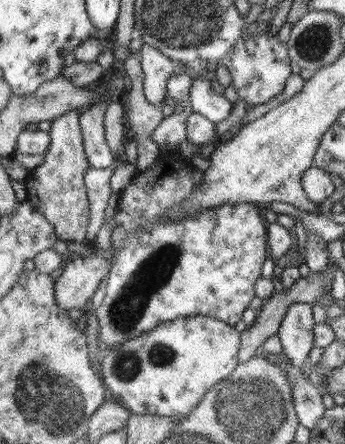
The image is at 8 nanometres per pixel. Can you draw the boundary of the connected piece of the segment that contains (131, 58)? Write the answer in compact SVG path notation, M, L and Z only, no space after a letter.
M132 52L132 54L128 55L128 58L126 58L124 71L126 71L126 75L132 80L132 88L130 88L125 110L126 123L130 134L129 148L132 152L133 163L136 165L137 173L144 173L161 159L162 152L158 148L158 144L152 140L151 134L154 132L154 129L160 125L160 122L162 122L165 116L160 109L154 108L144 96L144 74L138 55L136 55L135 52Z

